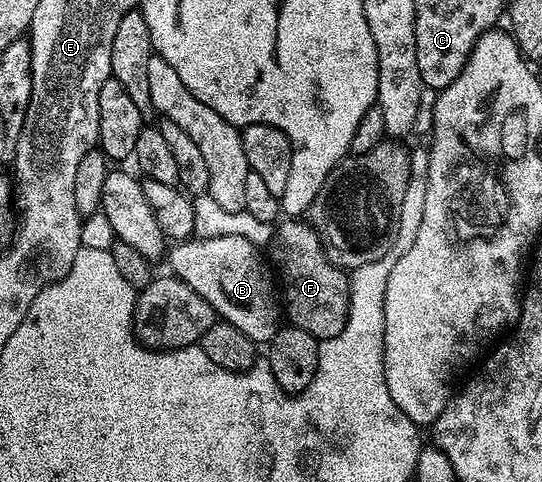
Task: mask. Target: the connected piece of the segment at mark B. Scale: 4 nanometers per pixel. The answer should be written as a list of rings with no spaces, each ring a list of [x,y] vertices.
[[[191,237],[169,248],[168,260],[175,276],[183,279],[208,305],[223,323],[236,325],[244,337],[256,345],[269,344],[280,326],[280,299],[271,268],[259,248],[244,237]]]

